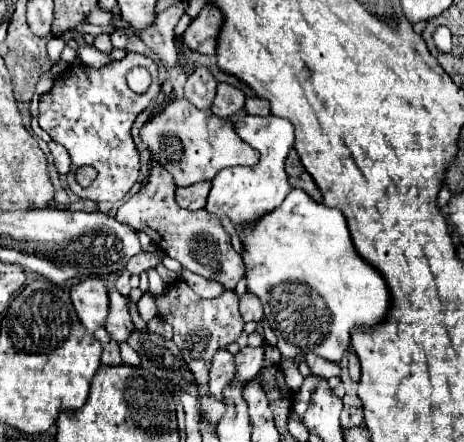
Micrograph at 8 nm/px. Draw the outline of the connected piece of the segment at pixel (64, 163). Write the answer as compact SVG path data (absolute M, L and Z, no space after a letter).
M50 141L48 147L50 147L50 153L52 153L52 157L54 157L54 165L56 165L60 177L66 177L66 173L70 171L70 163L72 163L66 147L62 147L62 145L56 143L56 141Z

